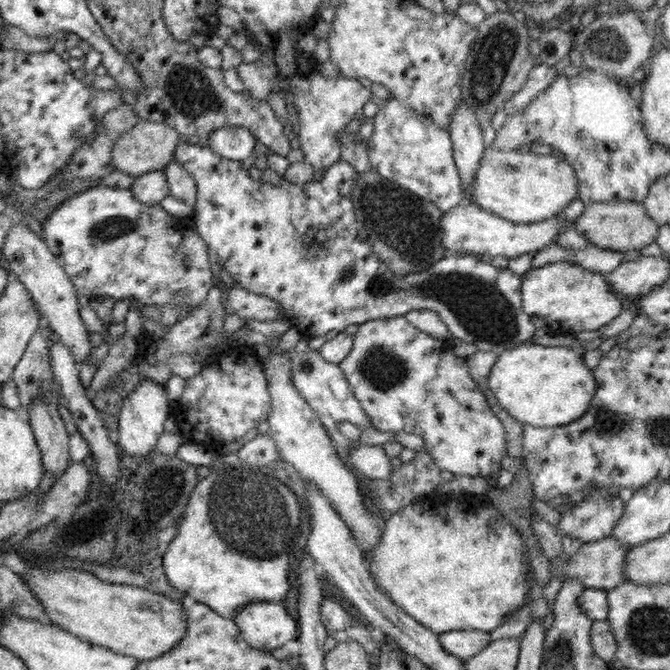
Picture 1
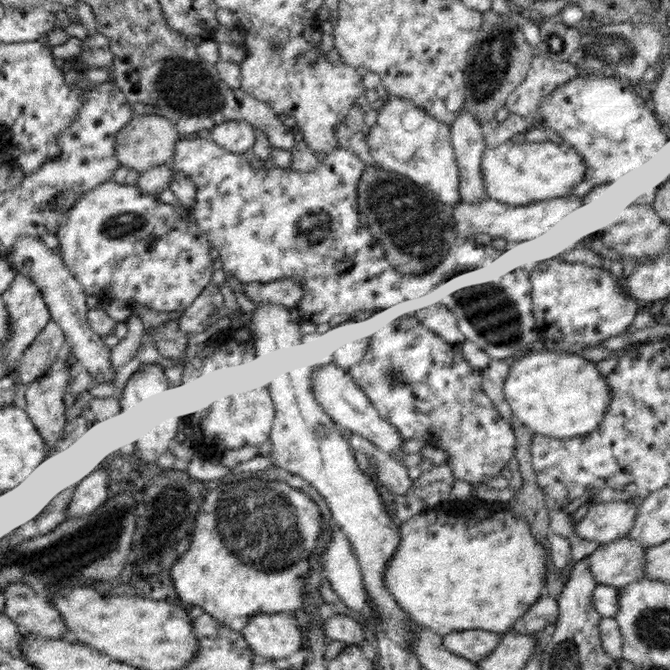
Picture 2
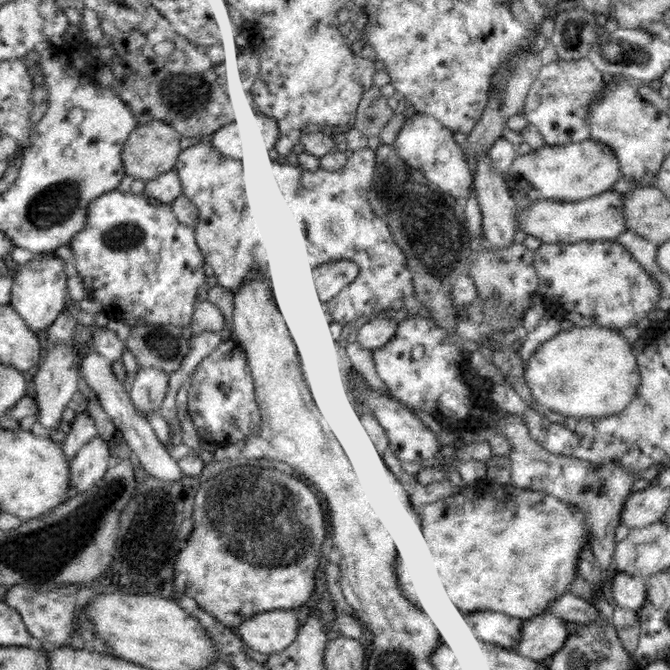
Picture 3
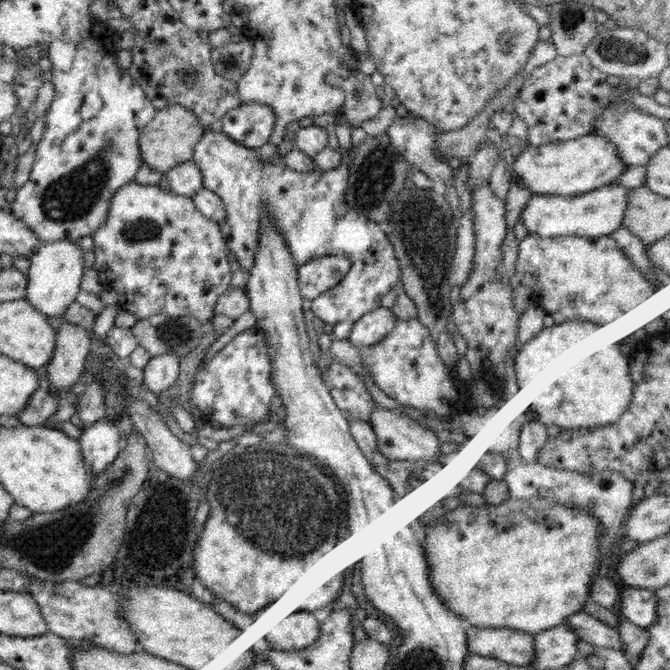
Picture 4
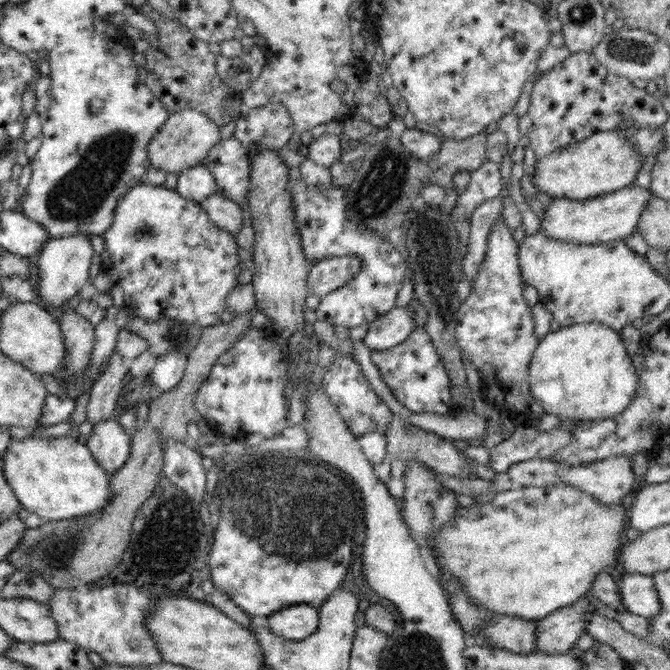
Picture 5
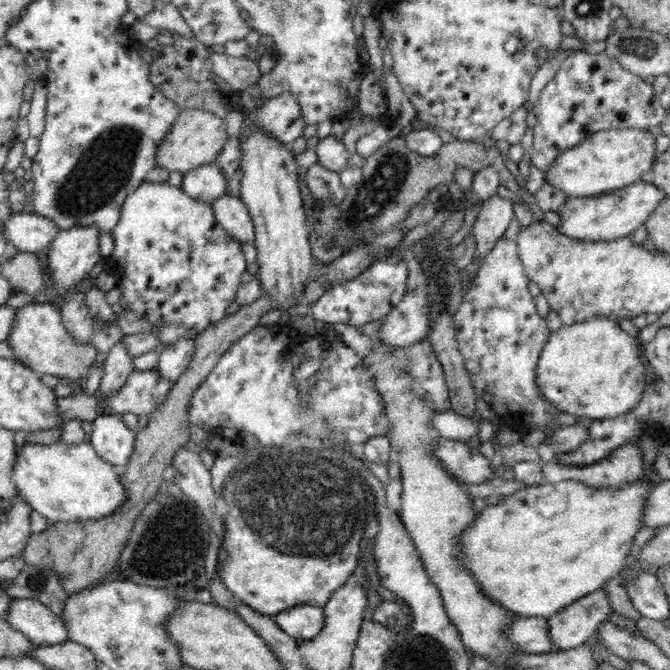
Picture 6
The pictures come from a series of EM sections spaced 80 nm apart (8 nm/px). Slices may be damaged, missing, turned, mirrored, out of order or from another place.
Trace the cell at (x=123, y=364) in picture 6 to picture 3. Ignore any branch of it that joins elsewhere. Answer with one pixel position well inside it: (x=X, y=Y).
(x=83, y=429)

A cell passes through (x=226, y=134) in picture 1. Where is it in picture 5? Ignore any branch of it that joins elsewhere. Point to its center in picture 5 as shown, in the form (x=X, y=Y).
(x=267, y=127)

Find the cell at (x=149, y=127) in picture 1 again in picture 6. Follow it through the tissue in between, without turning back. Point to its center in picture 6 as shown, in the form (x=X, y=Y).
(x=197, y=137)

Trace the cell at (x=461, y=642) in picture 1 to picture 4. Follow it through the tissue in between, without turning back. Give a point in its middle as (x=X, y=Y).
(x=517, y=648)

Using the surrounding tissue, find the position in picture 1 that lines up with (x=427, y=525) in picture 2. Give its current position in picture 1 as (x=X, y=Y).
(x=421, y=516)

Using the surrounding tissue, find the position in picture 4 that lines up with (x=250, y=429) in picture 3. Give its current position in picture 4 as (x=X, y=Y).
(x=258, y=416)

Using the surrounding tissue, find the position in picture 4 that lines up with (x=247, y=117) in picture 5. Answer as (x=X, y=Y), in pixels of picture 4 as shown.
(x=240, y=108)

